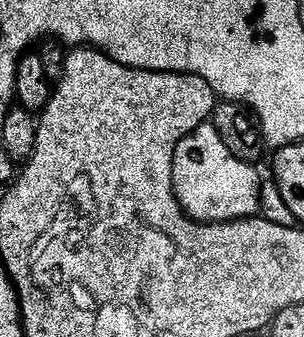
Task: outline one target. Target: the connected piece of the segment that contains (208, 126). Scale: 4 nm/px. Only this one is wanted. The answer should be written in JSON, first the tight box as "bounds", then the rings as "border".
{"bounds":[173,122,262,224],"border":[[[212,122],[201,124],[175,150],[173,159],[173,192],[185,215],[200,220],[202,224],[227,224],[230,220],[248,220],[258,215],[261,206],[262,174],[253,169],[250,161],[236,156],[227,146],[227,142],[219,134]]]}

